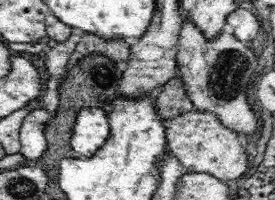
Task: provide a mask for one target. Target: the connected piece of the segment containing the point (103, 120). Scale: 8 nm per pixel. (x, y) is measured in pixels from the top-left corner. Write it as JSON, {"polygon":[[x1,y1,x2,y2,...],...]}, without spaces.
{"polygon":[[82,107,74,121,70,143,82,157,91,156,109,137,107,110]]}

